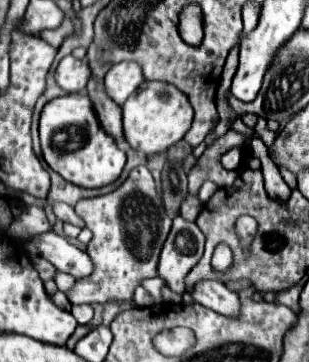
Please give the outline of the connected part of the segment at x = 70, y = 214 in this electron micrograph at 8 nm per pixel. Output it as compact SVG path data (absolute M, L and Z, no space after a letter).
M54 204L54 214L56 214L62 222L70 222L70 224L76 224L76 226L84 228L84 220L78 218L78 214L74 212L74 208L68 206L68 204Z

